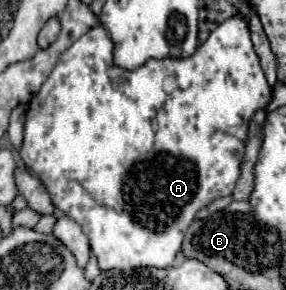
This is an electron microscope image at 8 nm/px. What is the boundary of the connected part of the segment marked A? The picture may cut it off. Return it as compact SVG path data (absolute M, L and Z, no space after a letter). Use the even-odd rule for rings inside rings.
M234 16L234 18L228 18L226 22L222 22L208 36L208 40L198 46L198 50L190 58L150 60L148 64L140 66L138 70L124 72L122 68L112 64L112 48L114 48L114 44L112 44L108 32L104 30L102 24L96 24L96 28L88 30L66 52L62 52L52 74L42 84L40 92L28 104L20 158L30 168L30 172L38 174L38 178L50 192L54 206L60 212L68 214L72 220L76 220L80 226L84 226L84 234L88 236L90 250L98 258L100 270L120 270L122 272L122 270L134 270L134 268L146 268L146 266L148 268L168 268L176 262L180 244L184 240L184 232L192 224L196 212L206 208L216 198L232 194L232 188L236 186L236 180L240 178L240 160L244 156L244 140L248 136L248 122L256 110L260 110L268 104L270 86L264 78L258 56L252 48L248 24L244 22L242 16Z

